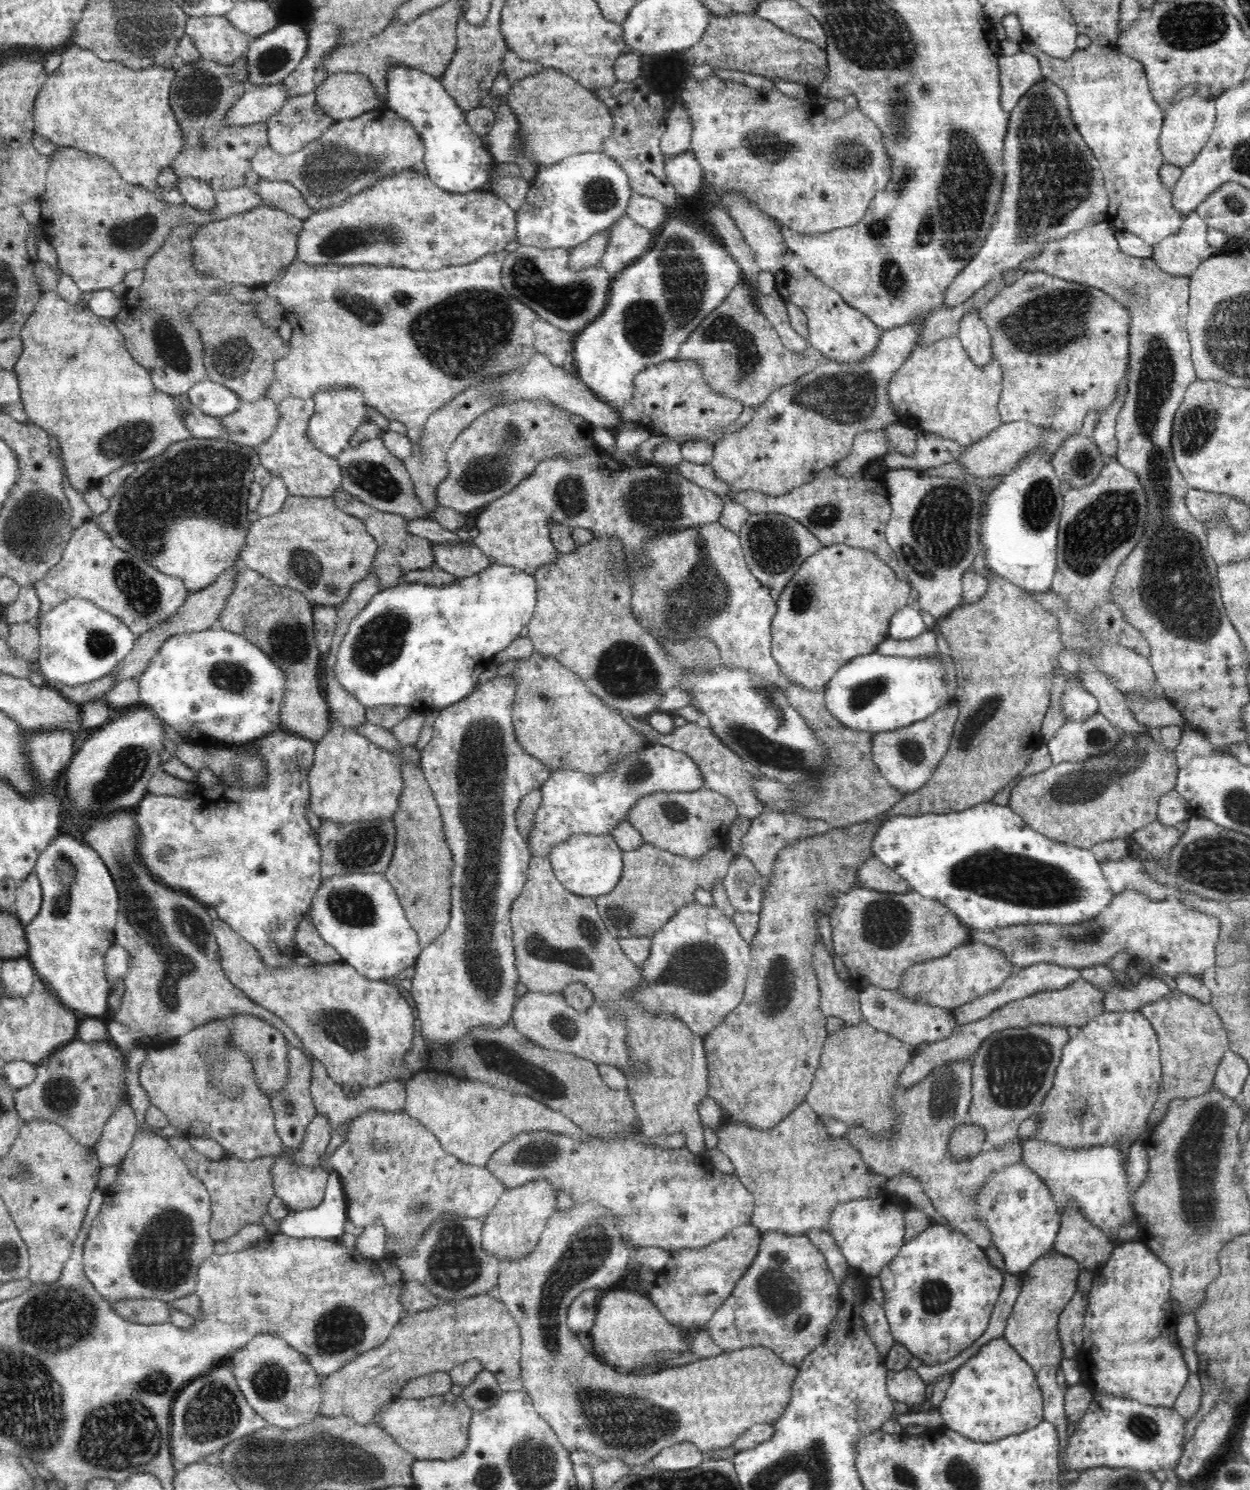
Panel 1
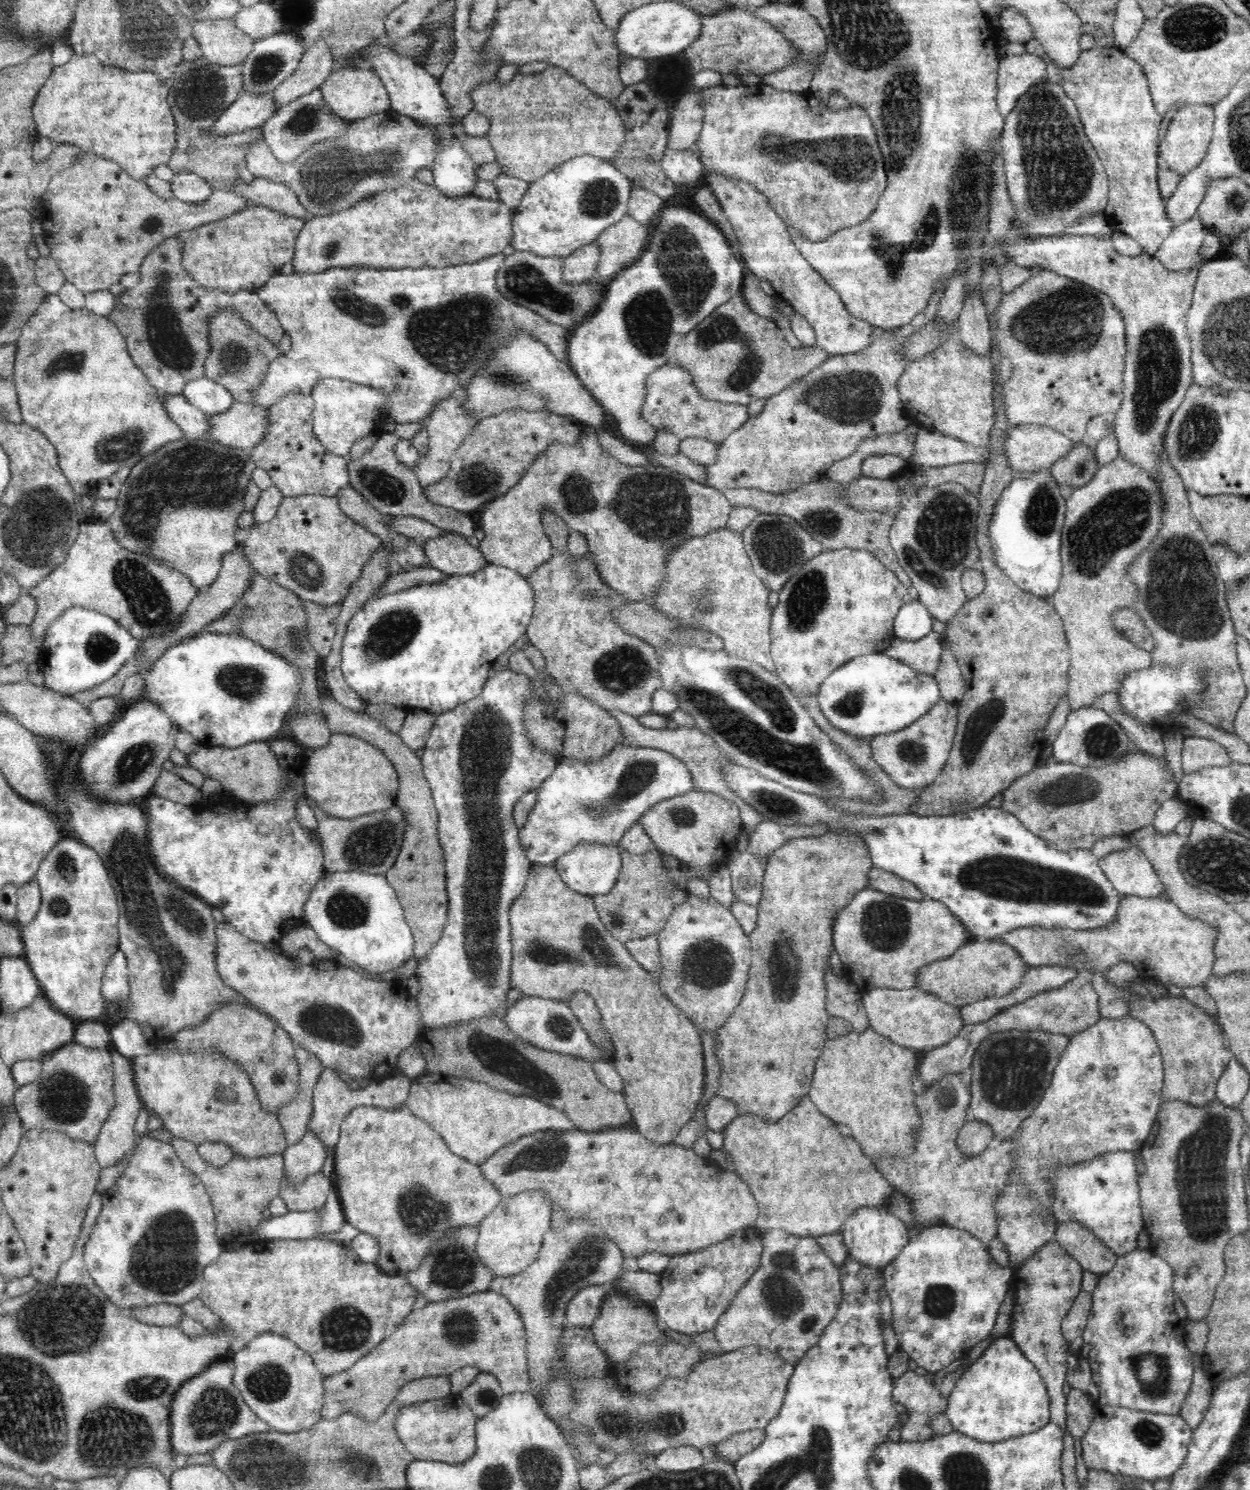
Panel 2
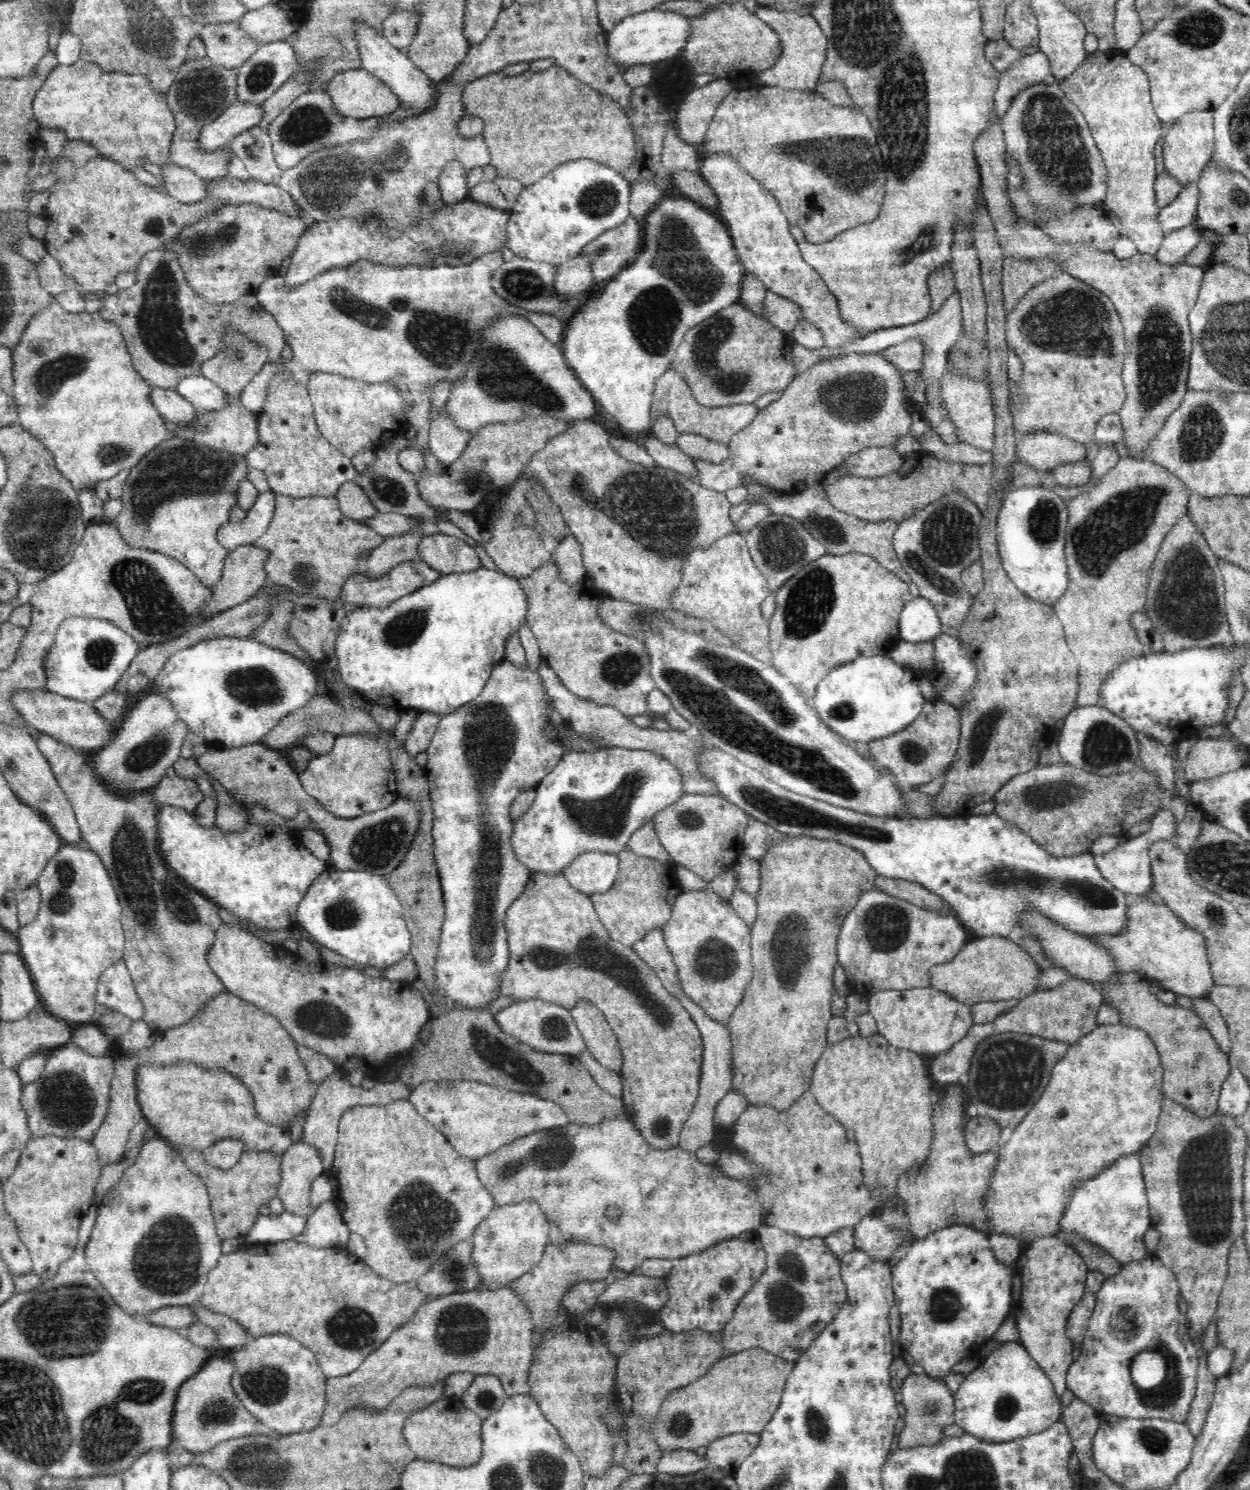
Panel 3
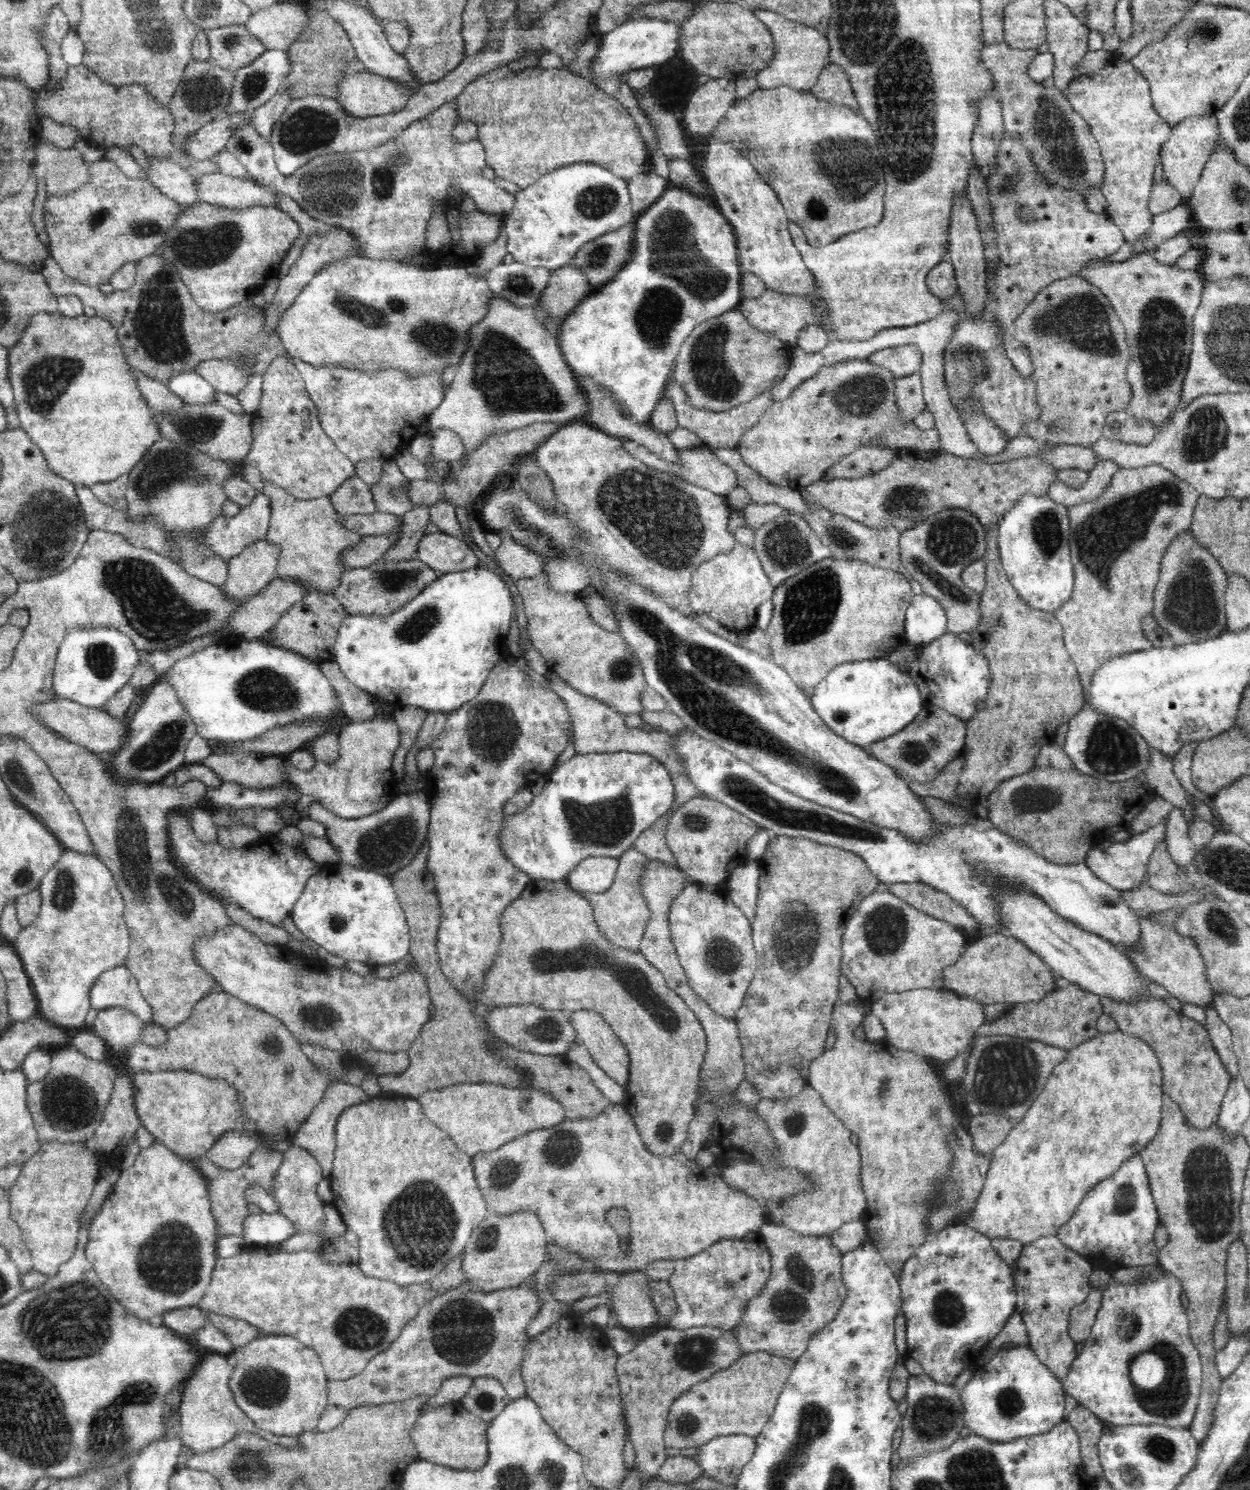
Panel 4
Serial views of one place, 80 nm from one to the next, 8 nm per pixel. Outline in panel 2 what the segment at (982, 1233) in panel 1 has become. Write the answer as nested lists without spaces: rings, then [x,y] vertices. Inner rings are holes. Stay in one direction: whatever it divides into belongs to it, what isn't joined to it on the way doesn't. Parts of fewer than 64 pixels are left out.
[[[958,1072],[958,1074],[948,1074],[948,1076],[944,1076],[944,1078],[940,1078],[938,1082],[934,1082],[932,1086],[926,1087],[924,1092],[918,1092],[917,1098],[915,1099],[915,1104],[917,1105],[918,1111],[921,1114],[921,1128],[919,1129],[918,1142],[916,1142],[915,1152],[910,1157],[891,1157],[890,1159],[882,1159],[879,1157],[876,1161],[872,1161],[873,1165],[877,1168],[882,1176],[889,1181],[889,1183],[893,1186],[894,1190],[903,1194],[903,1196],[907,1197],[910,1202],[912,1202],[913,1211],[915,1217],[913,1218],[914,1223],[922,1223],[920,1227],[924,1227],[924,1230],[935,1228],[936,1226],[954,1226],[960,1230],[966,1230],[969,1234],[972,1234],[975,1238],[980,1239],[982,1243],[988,1244],[992,1239],[994,1239],[998,1235],[998,1222],[996,1220],[996,1209],[994,1209],[994,1196],[996,1196],[997,1190],[1005,1183],[1007,1180],[1007,1175],[1009,1171],[1014,1168],[1014,1162],[1016,1159],[1014,1158],[1014,1154],[1016,1154],[1016,1144],[1014,1144],[1013,1140],[1004,1140],[1000,1145],[995,1148],[986,1148],[983,1153],[979,1153],[976,1156],[969,1157],[966,1154],[963,1154],[958,1149],[958,1136],[960,1130],[964,1127],[964,1124],[967,1122],[967,1112],[969,1110],[969,1104],[971,1102],[971,1094],[970,1088],[966,1087],[960,1076],[962,1076],[964,1072]]]

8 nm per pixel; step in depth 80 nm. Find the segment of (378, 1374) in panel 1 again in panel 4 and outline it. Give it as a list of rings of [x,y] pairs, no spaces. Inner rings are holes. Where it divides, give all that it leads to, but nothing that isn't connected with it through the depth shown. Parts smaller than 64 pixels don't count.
[[[527,1279],[518,1286],[494,1290],[494,1292],[478,1293],[456,1287],[442,1295],[436,1295],[404,1326],[404,1330],[388,1350],[380,1352],[378,1356],[368,1361],[362,1373],[348,1380],[327,1382],[327,1407],[318,1421],[316,1431],[326,1432],[340,1426],[348,1416],[348,1412],[358,1406],[400,1402],[416,1396],[434,1396],[440,1390],[444,1380],[452,1376],[464,1375],[473,1379],[492,1377],[502,1384],[511,1400],[526,1397],[526,1385],[521,1373],[523,1356],[529,1341],[525,1330],[542,1306],[540,1297],[532,1286],[534,1286],[534,1279]]]

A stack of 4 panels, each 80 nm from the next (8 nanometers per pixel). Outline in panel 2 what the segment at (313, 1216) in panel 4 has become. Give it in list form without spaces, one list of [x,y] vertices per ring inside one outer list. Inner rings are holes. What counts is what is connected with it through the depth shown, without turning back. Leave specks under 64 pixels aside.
[[[309,1128],[300,1142],[288,1145],[283,1153],[284,1180],[287,1178],[293,1186],[300,1186],[308,1176],[322,1172],[326,1151],[325,1144]]]

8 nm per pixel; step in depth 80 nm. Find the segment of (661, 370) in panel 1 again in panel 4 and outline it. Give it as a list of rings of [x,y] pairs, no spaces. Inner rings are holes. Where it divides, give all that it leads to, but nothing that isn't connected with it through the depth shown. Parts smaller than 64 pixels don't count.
[[[671,375],[670,378],[668,378],[668,382],[666,382],[666,386],[664,386],[662,397],[670,399],[674,404],[678,425],[693,432],[698,438],[701,438],[705,442],[706,446],[717,450],[718,448],[734,449],[738,447],[739,441],[743,438],[744,434],[746,434],[746,432],[760,420],[760,416],[766,413],[767,409],[772,406],[772,393],[770,392],[772,392],[772,388],[766,389],[762,394],[755,396],[751,402],[746,402],[731,410],[723,412],[706,411],[696,409],[690,405],[688,395]]]

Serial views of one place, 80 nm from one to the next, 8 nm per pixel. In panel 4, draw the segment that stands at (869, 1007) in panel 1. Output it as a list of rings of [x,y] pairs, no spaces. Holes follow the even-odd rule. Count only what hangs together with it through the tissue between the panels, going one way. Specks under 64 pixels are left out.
[[[946,987],[884,994],[880,1000],[871,1004],[870,1014],[880,1019],[886,1029],[885,1040],[898,1050],[932,1060],[935,1058],[942,1064],[958,1058],[958,1054],[968,1050],[970,1040],[978,1032],[978,1028],[986,1023],[983,1003],[961,997]]]

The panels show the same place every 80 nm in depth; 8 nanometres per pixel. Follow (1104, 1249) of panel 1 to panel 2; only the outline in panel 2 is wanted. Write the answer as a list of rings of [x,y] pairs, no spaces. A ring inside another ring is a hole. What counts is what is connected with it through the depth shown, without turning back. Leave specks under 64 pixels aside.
[[[1076,1220],[1059,1224],[1055,1239],[1082,1265],[1084,1271],[1104,1275],[1116,1264],[1117,1254]]]

